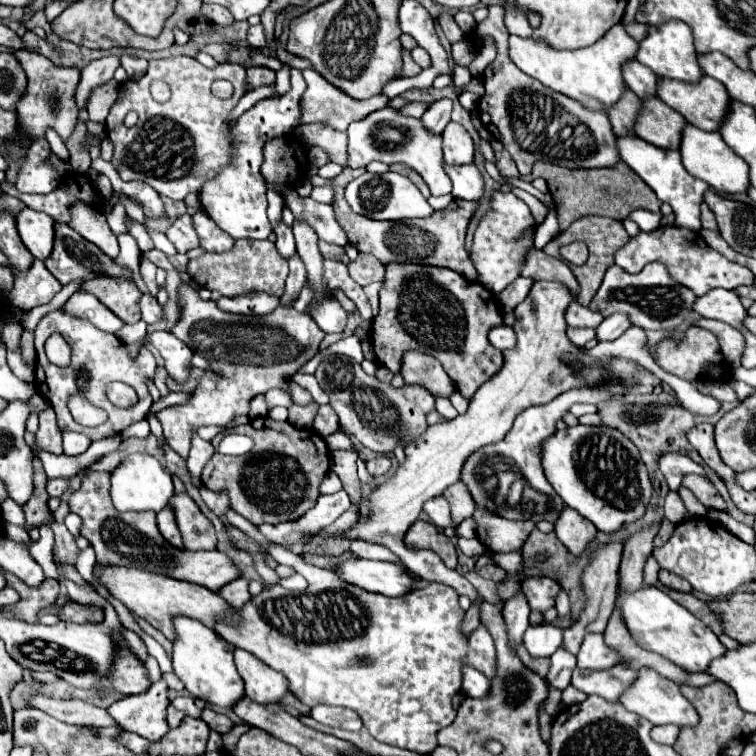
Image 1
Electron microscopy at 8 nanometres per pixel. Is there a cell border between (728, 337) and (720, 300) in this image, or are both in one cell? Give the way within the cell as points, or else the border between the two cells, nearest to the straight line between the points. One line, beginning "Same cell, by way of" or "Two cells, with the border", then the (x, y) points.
Two cells, with the border (702, 317), (725, 322), (725, 324), (729, 324), (729, 326), (734, 326), (734, 328), (741, 330), (744, 334)

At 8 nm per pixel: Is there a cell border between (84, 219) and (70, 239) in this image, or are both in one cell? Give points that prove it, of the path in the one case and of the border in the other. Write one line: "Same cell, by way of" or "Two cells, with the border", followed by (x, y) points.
Two cells, with the border (69, 224), (70, 228), (77, 230), (88, 242), (95, 244), (104, 254), (108, 255), (108, 258), (114, 259)

